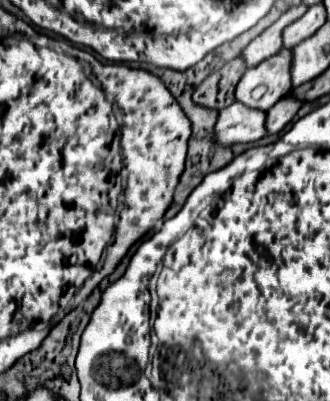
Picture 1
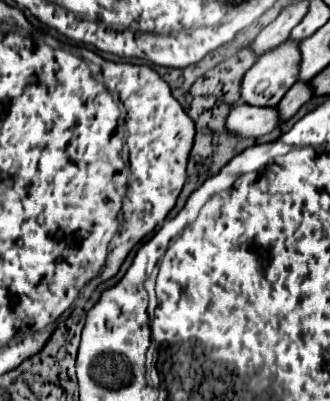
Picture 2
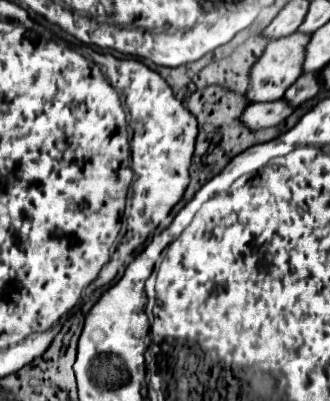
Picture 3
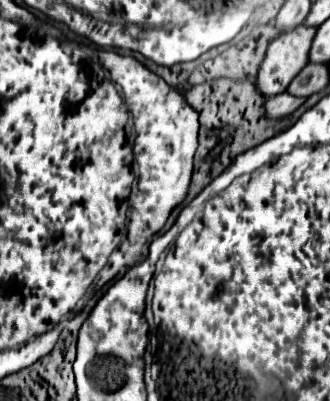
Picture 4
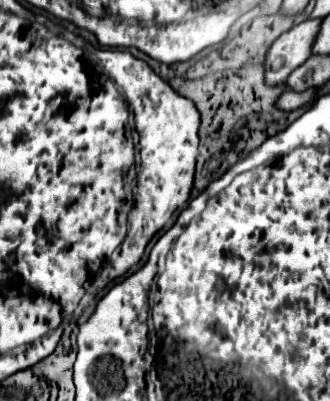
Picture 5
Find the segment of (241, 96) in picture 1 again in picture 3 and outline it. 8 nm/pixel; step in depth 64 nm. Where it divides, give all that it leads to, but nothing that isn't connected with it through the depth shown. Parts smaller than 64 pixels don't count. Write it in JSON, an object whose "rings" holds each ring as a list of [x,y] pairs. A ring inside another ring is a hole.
{"rings":[[[294,32],[286,38],[268,42],[268,46],[264,48],[264,54],[250,70],[250,88],[246,92],[250,102],[272,102],[272,100],[280,100],[284,96],[284,92],[292,86],[292,82],[296,82],[298,76],[302,74],[304,48],[306,48],[308,40],[310,40],[308,34]]]}

